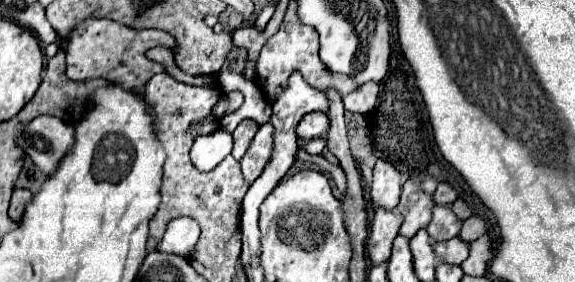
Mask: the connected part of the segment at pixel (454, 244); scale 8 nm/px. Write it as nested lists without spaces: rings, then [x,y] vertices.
[[[453,237],[449,241],[439,241],[433,245],[433,251],[437,255],[439,261],[449,263],[449,265],[459,265],[463,263],[463,259],[467,259],[469,255],[469,243]]]

